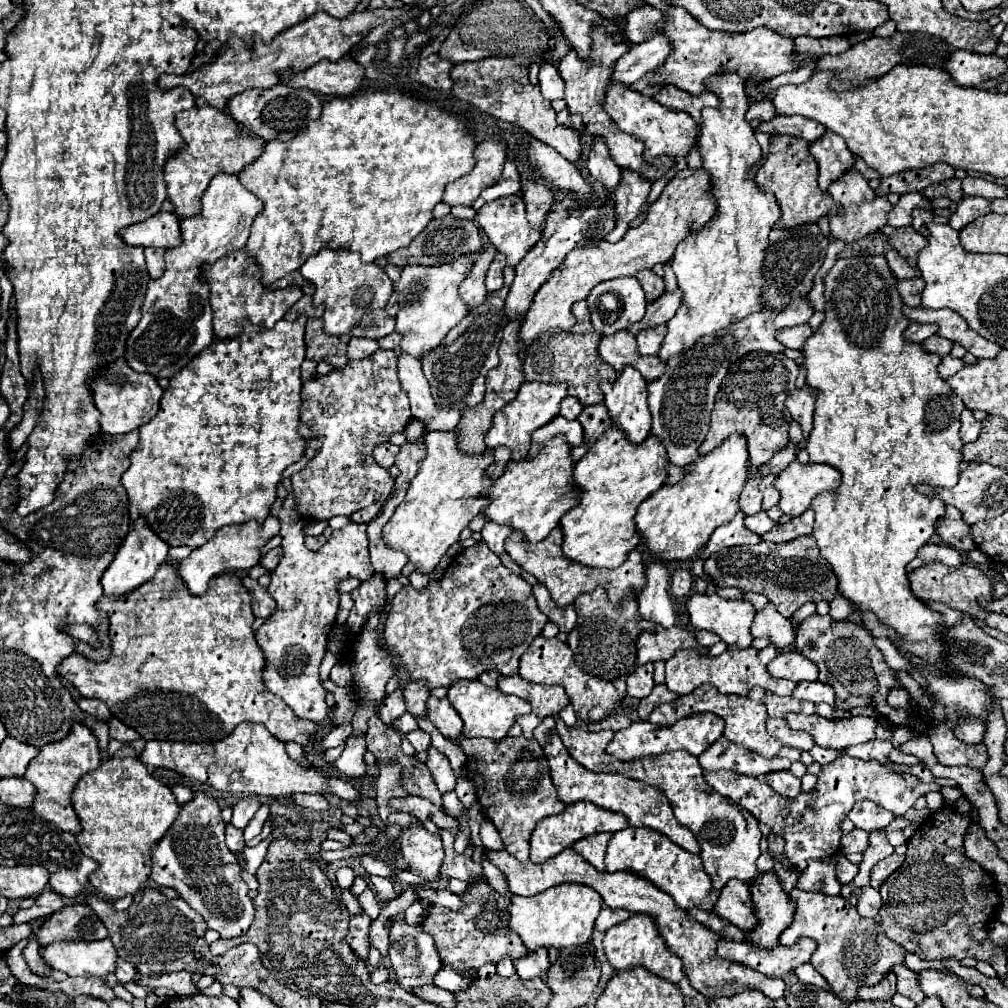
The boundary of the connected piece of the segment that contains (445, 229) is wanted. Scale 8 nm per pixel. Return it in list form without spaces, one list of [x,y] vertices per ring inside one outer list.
[[[452,214],[444,216],[444,218],[434,218],[420,234],[418,238],[414,238],[414,242],[406,248],[400,248],[392,254],[388,254],[388,262],[396,264],[400,268],[408,266],[408,264],[426,264],[426,266],[438,266],[442,262],[450,262],[454,258],[458,258],[460,254],[476,254],[482,248],[482,236],[480,236],[480,228],[472,222],[472,220],[462,220],[456,218]]]

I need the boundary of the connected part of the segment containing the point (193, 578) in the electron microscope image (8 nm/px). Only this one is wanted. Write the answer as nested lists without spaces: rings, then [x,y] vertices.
[[[268,516],[264,524],[244,522],[240,526],[224,526],[222,530],[216,532],[216,536],[210,542],[192,550],[192,554],[180,562],[178,566],[180,576],[192,594],[204,594],[210,578],[224,574],[228,570],[250,570],[252,566],[256,566],[262,558],[260,550],[268,544],[268,540],[278,536],[278,532],[280,532],[280,520],[276,516]]]

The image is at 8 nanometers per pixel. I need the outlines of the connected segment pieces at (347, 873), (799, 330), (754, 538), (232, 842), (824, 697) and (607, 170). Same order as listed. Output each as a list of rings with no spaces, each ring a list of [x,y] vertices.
[[[344,867],[336,872],[336,883],[340,889],[351,890],[351,886],[356,875],[354,871],[349,867]]]
[[[804,324],[804,326],[792,326],[792,328],[788,328],[788,330],[778,330],[776,332],[776,340],[780,342],[780,344],[784,344],[786,348],[796,348],[796,350],[800,350],[802,346],[804,346],[804,342],[806,342],[806,338],[810,338],[812,336],[812,328],[808,326],[808,324]]]
[[[736,512],[736,516],[730,522],[722,524],[720,528],[714,530],[712,538],[708,540],[708,544],[704,548],[704,554],[710,556],[722,548],[730,548],[730,546],[738,546],[738,544],[756,544],[756,542],[760,542],[760,536],[748,532],[744,526],[744,514]]]
[[[226,824],[226,846],[232,852],[240,852],[244,848],[244,838],[242,838],[242,830],[234,828],[232,824]]]
[[[800,682],[796,686],[796,690],[792,692],[794,698],[798,700],[808,700],[808,702],[814,702],[814,704],[820,704],[820,702],[826,702],[826,704],[834,704],[834,690],[832,686],[828,684],[822,684],[822,682]]]
[[[594,138],[586,166],[592,174],[592,178],[602,182],[608,192],[616,190],[616,186],[620,182],[620,168],[616,166],[616,162],[612,162],[612,156],[608,154],[608,146],[604,146],[604,142],[600,142],[600,138]]]

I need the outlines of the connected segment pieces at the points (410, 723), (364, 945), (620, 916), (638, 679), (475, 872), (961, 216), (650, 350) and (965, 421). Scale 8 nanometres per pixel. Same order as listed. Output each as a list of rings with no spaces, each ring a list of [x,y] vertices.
[[[402,714],[402,716],[396,718],[396,722],[392,722],[392,724],[394,724],[394,728],[396,728],[398,732],[402,732],[402,734],[408,734],[408,732],[412,732],[412,730],[418,728],[418,722],[416,722],[416,718],[412,718],[412,714]]]
[[[368,914],[352,916],[350,918],[350,930],[348,930],[348,944],[360,956],[362,960],[368,960],[368,932],[370,932],[370,918]]]
[[[604,906],[604,908],[600,910],[598,918],[596,918],[596,928],[602,930],[602,932],[606,932],[608,928],[612,928],[612,926],[624,922],[626,918],[630,918],[630,912],[628,912],[628,910],[620,910],[620,908],[608,908],[608,906]]]
[[[644,664],[638,666],[630,676],[628,676],[628,696],[634,698],[646,698],[652,688],[654,688],[654,680],[652,680],[652,672],[654,672],[654,664]]]
[[[440,830],[442,842],[444,842],[444,864],[440,866],[440,874],[442,876],[450,876],[450,878],[458,878],[464,882],[470,882],[472,878],[482,876],[482,866],[478,862],[474,862],[472,858],[464,856],[464,854],[456,854],[454,850],[454,834],[450,830]]]
[[[964,196],[964,198],[958,202],[958,210],[950,216],[950,226],[956,228],[956,230],[960,230],[960,228],[964,228],[966,224],[974,222],[978,216],[984,216],[984,214],[988,214],[988,212],[992,212],[992,210],[990,210],[990,200]]]
[[[660,324],[660,326],[654,326],[654,328],[648,328],[648,330],[642,330],[636,340],[638,340],[638,352],[644,354],[644,356],[650,356],[650,354],[658,354],[660,350],[660,344],[664,340],[664,326],[666,324]]]
[[[964,410],[964,412],[962,412],[960,422],[962,422],[962,428],[960,428],[960,438],[962,438],[962,442],[964,442],[964,444],[974,442],[974,440],[978,438],[978,434],[980,434],[982,422],[978,422],[978,420],[972,416],[970,410]]]

